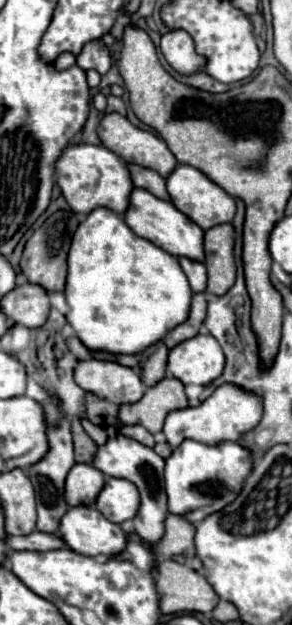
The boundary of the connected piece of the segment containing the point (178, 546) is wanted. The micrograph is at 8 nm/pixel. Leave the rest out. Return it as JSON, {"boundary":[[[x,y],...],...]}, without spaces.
{"boundary":[[[167,515],[167,519],[165,519],[165,533],[155,545],[143,541],[135,531],[127,533],[127,541],[129,543],[141,543],[143,547],[151,549],[151,553],[155,553],[157,557],[185,555],[187,559],[191,559],[191,557],[195,557],[193,535],[195,535],[195,527],[191,523],[187,523],[183,517]]]}

